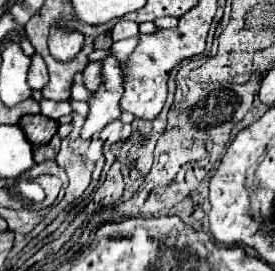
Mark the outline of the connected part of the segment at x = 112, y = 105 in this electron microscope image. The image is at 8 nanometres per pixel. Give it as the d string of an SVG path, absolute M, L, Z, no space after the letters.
M110 54L104 62L102 84L94 94L94 100L88 102L90 112L82 126L82 138L88 140L96 136L108 122L120 118L120 98L122 98L122 70L114 56Z

